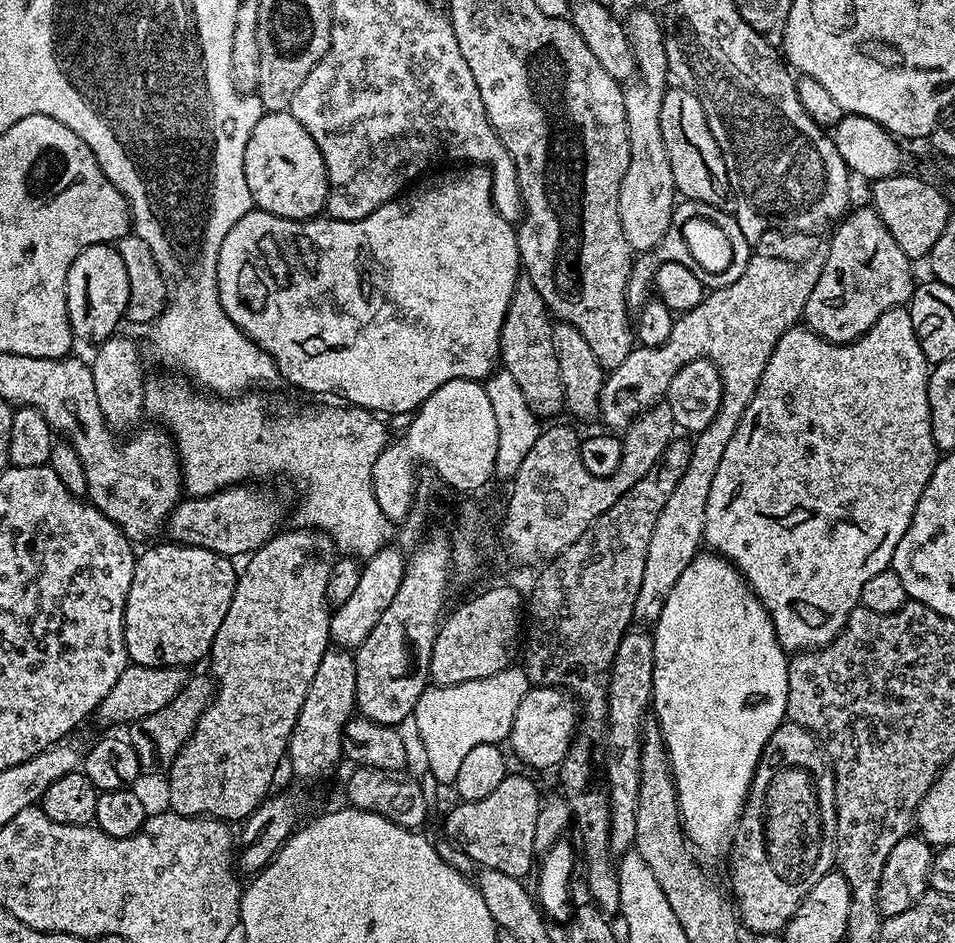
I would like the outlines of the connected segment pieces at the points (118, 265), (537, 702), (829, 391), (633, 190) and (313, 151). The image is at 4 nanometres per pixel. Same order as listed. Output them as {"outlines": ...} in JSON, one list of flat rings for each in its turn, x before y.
{"outlines":[[[111,243,91,244,74,262,68,271,66,302,68,316,72,319,72,330,77,341,89,340,92,346,99,346,117,331,129,309,130,282,126,266,119,252]],[[529,687,514,714,510,745,512,752,532,768,555,769,568,753,568,743,574,735,574,708,567,704,555,688]],[[904,306,883,312,865,335,851,342,825,340,807,326,793,326,785,330,774,346,754,398,750,406,746,406,738,430,734,430,734,438,726,442,722,462,718,463,713,484,710,486,709,500,705,506,704,529,707,541,710,540,717,551,723,552,740,569,756,595,764,601,772,624,776,627,776,634,785,649,802,650,807,646,831,644,833,636,843,628,852,609,860,604,862,586,870,578,874,578,874,574,889,571,894,550,902,534,910,526,914,510,918,506,918,498,922,498,922,490,926,490,938,459,930,422,929,371,929,362,922,354,922,346,912,325,911,311]],[[636,8,626,19,628,45,632,48,634,72,640,75,640,84,623,85,626,126,630,142,630,162,622,178,618,194,618,214,628,244,637,253,657,247,660,239,672,224,672,203,678,199,674,174,670,170,670,158,666,154,666,142,662,138,662,98,666,81,670,76,668,59,664,49,664,30,652,12]],[[291,111,269,112,261,116,250,134,250,142,246,142,244,173,252,203,259,211,273,212,276,216,292,219,312,218,325,211,328,202,328,171,324,159,306,126,302,126,302,122,298,122]]]}

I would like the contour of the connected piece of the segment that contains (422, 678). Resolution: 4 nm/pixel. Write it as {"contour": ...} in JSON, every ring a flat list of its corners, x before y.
{"contour":[[358,648,355,655,360,657,360,697,356,699,359,715,365,720,376,724,400,726,404,719,415,713,416,705,420,703,420,695,424,693,429,683,429,668,431,656,364,656]]}

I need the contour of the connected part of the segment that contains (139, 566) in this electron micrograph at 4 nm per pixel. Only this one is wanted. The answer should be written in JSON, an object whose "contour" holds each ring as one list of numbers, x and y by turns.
{"contour":[[165,542,157,548,148,548,142,551,136,557,134,566,134,578,130,582,130,590,126,598,124,607,124,641,128,651,128,659,133,665,150,668,177,668,183,669,184,664,192,664,195,660,200,660,209,655,212,651,212,643,218,634,218,626,222,626,222,618,226,618,226,610,230,610,230,602,236,593,236,581,238,579,237,569,232,569,233,561,226,556,220,556,218,553,211,552,209,549,188,547,185,544]]}

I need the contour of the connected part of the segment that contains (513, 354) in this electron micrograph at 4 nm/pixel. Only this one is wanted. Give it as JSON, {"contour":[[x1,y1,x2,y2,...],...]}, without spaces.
{"contour":[[527,278,518,280,500,335,500,360,503,371,524,395,530,412,540,418,565,411,562,374,559,373,558,357,554,352,553,327,553,317,544,307,544,299,538,290]]}

